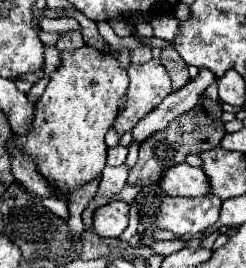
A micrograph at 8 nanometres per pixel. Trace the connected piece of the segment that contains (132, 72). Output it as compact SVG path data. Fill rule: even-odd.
M150 59L148 63L130 63L128 75L130 87L126 93L126 105L114 121L114 129L120 135L130 131L142 117L154 111L166 95L174 91L160 59Z

